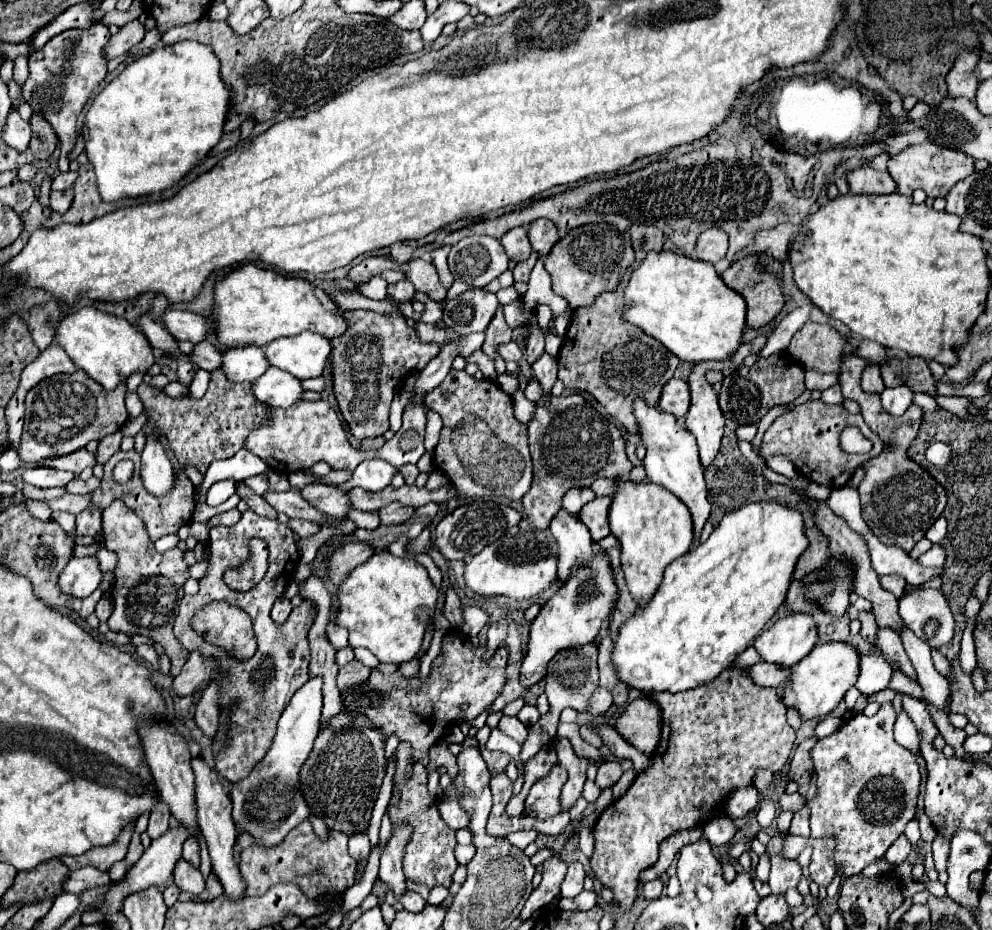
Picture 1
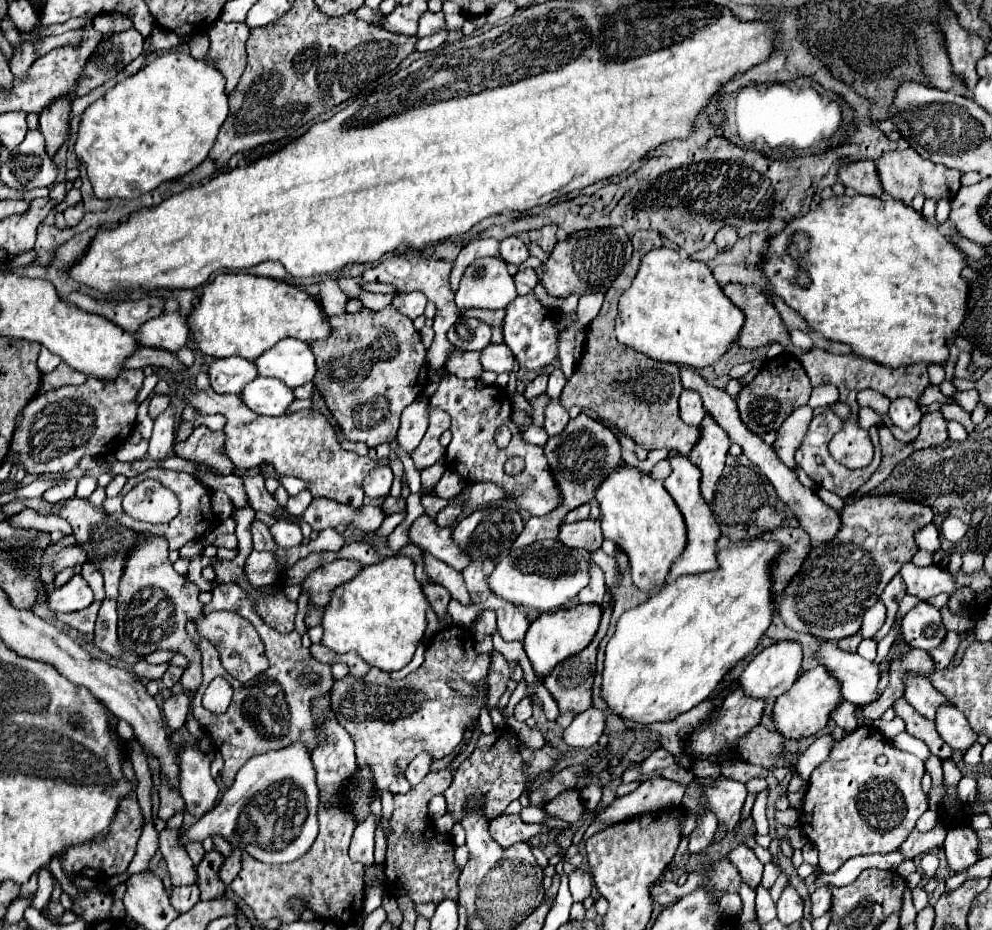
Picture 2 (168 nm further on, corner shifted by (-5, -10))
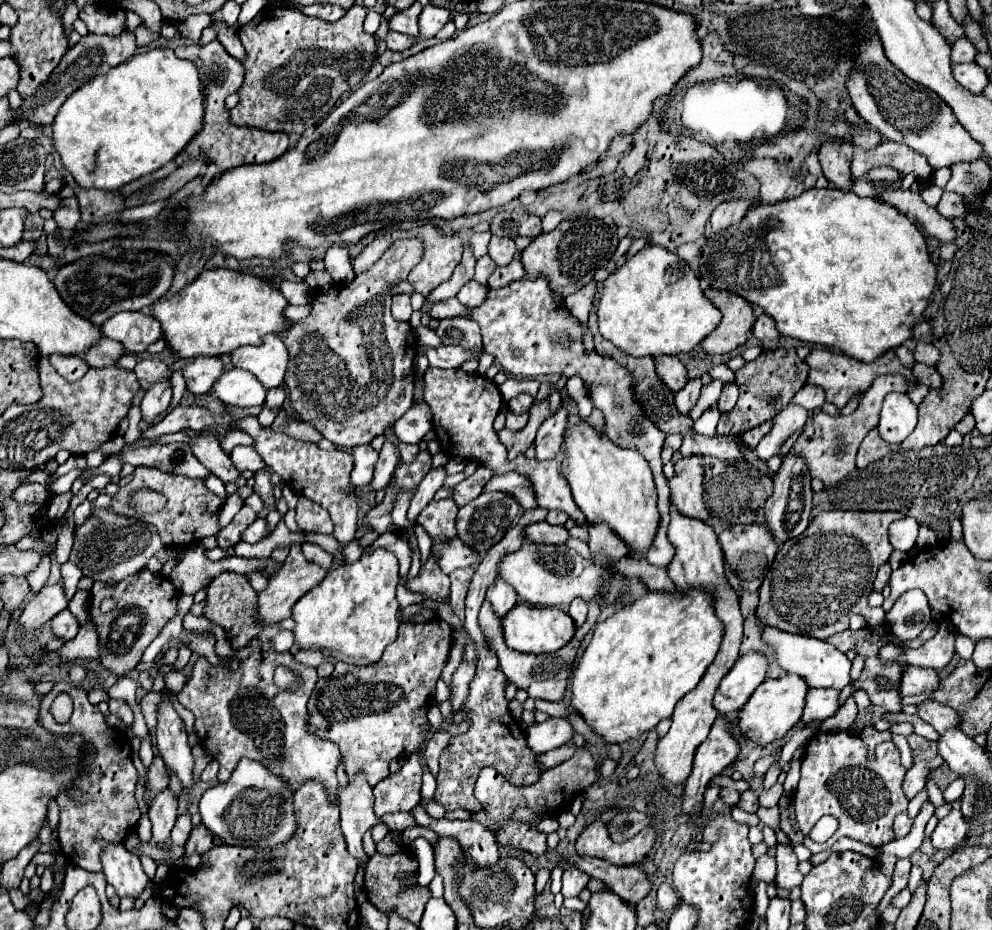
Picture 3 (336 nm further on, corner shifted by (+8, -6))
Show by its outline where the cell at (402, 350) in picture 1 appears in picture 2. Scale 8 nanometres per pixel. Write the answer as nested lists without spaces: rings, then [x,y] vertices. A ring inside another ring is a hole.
[[[363,306],[355,314],[343,312],[337,316],[327,316],[327,322],[331,322],[331,334],[325,340],[317,340],[311,344],[317,362],[317,374],[313,376],[315,388],[323,396],[327,408],[335,416],[347,440],[363,442],[369,448],[393,442],[397,436],[397,422],[401,418],[401,412],[405,410],[405,406],[417,400],[427,386],[427,350],[421,342],[421,334],[413,328],[413,322],[393,310],[393,306],[387,306],[379,312]]]

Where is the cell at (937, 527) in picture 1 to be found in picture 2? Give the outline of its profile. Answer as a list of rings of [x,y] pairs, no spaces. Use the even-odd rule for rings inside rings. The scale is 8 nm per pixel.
[[[929,524],[929,526],[923,526],[921,530],[917,530],[917,534],[915,534],[915,544],[917,544],[921,550],[929,550],[929,552],[939,550],[939,532],[937,532],[935,524]]]

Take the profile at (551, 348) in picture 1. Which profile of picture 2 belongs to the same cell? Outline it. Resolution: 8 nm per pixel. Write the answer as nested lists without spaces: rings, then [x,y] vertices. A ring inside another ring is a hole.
[[[555,368],[551,374],[549,374],[549,386],[547,386],[547,396],[549,398],[559,398],[561,390],[565,386],[565,376],[559,368]]]

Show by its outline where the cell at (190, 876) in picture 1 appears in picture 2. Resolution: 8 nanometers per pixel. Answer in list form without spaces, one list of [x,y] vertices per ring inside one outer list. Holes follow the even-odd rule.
[[[183,828],[179,830],[161,830],[159,832],[159,842],[161,842],[161,854],[167,862],[169,874],[171,874],[171,882],[173,886],[183,886],[183,884],[195,884],[195,868],[193,862],[189,858],[189,854],[185,852],[183,846],[177,846],[177,834],[181,834]]]

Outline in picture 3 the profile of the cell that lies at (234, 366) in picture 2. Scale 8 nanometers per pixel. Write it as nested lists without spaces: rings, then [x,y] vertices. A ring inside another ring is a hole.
[[[198,356],[186,364],[182,374],[186,378],[186,388],[200,396],[214,388],[218,378],[224,374],[224,364],[216,356]]]

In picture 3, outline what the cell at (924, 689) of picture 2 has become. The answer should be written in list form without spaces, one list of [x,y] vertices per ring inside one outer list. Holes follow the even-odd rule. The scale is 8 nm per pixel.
[[[924,700],[916,708],[918,708],[918,716],[924,722],[928,722],[930,726],[934,726],[934,730],[938,734],[942,734],[948,726],[958,726],[958,722],[960,722],[958,714],[950,706],[940,704],[936,700]]]

